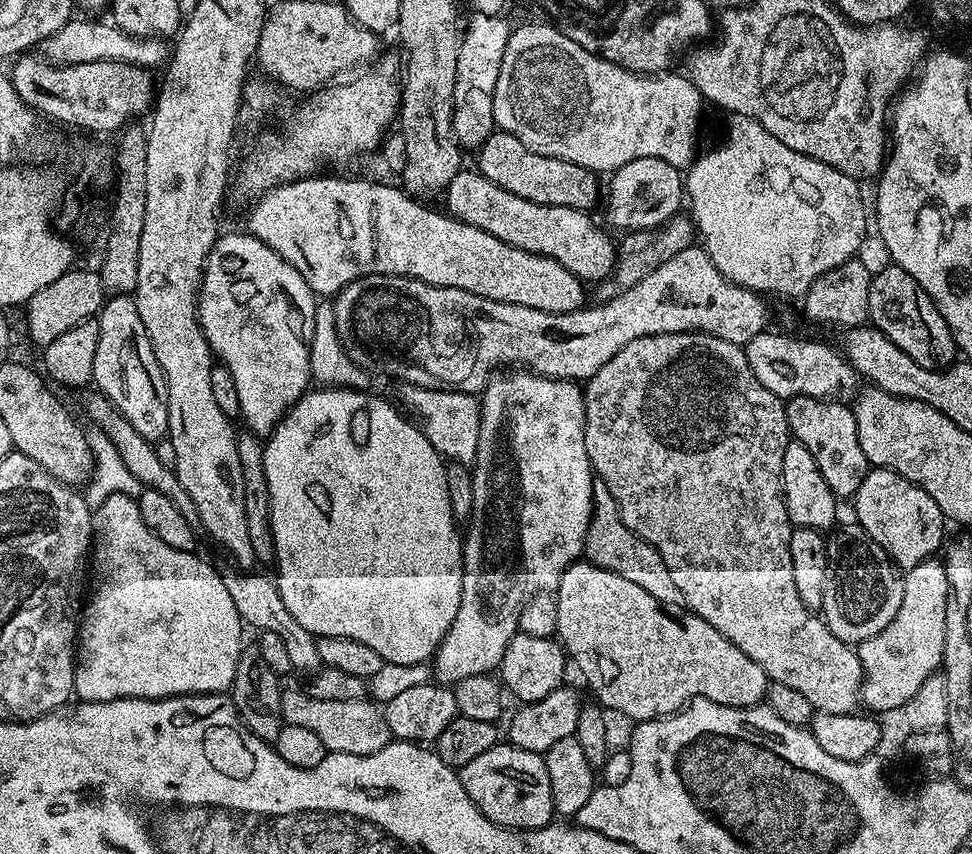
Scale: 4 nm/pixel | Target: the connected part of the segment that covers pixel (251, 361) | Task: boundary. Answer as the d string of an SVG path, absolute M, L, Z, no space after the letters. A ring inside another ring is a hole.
M247 231L232 232L229 236L221 235L214 242L210 254L204 260L204 276L200 279L200 290L198 293L198 319L200 329L204 332L206 342L212 348L213 357L226 369L230 370L230 378L234 378L234 390L238 390L238 402L240 403L239 419L244 420L243 427L257 436L267 437L275 428L276 423L283 420L285 414L309 391L312 371L310 370L310 345L314 334L314 322L316 321L317 297L310 290L306 278L286 262L286 258L279 256L266 242L262 242L256 236L249 236Z

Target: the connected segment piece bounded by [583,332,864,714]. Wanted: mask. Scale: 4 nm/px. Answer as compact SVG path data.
M705 332L643 336L622 346L622 350L618 350L618 354L610 358L610 362L606 362L586 381L583 389L586 410L584 437L592 471L602 482L606 482L614 502L618 502L622 522L626 522L626 526L630 526L630 530L642 537L647 544L659 550L670 578L674 578L674 586L682 590L687 611L710 622L710 626L714 626L714 630L718 630L722 638L734 642L734 646L738 646L738 650L742 650L746 658L754 658L754 662L762 666L771 683L790 686L801 694L806 694L806 699L815 711L830 714L856 712L862 704L861 685L864 678L859 651L853 645L843 644L841 640L834 638L823 619L813 609L805 606L802 598L798 598L798 590L794 587L794 566L790 566L790 534L794 525L784 505L784 487L780 481L782 458L786 458L786 446L790 442L785 401L766 390L766 386L762 386L762 382L754 378L754 370L750 370L750 364L746 362L743 347Z

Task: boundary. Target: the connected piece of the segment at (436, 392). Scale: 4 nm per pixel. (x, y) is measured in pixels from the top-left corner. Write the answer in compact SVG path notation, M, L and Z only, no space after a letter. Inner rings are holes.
M404 384L400 396L420 415L424 437L445 461L471 465L476 459L480 433L480 402L466 392L447 392L441 388L423 388L417 384Z

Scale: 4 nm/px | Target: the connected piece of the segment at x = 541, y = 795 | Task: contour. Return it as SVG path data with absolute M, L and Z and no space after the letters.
M500 742L495 748L486 750L486 754L478 754L478 758L459 769L459 773L462 786L466 794L470 794L474 806L503 828L531 830L553 823L550 774L546 774L546 762L541 753Z

